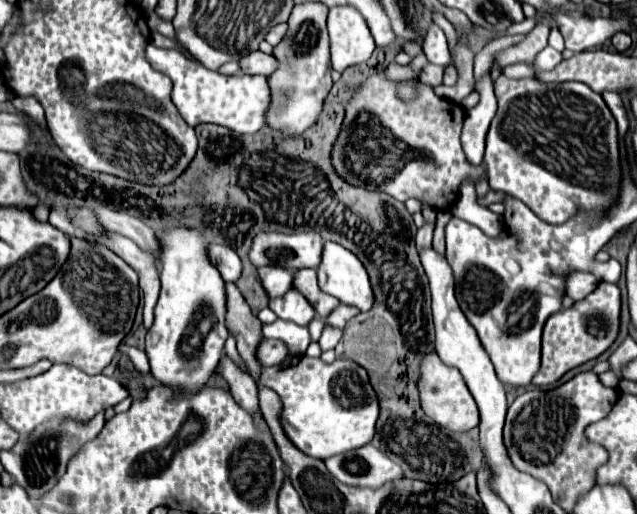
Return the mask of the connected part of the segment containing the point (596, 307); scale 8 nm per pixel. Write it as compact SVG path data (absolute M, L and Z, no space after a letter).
M598 283L598 287L582 301L576 301L570 309L560 309L550 315L544 325L542 337L542 367L534 377L534 385L556 383L566 371L596 359L602 355L618 337L620 331L620 289L614 283Z

